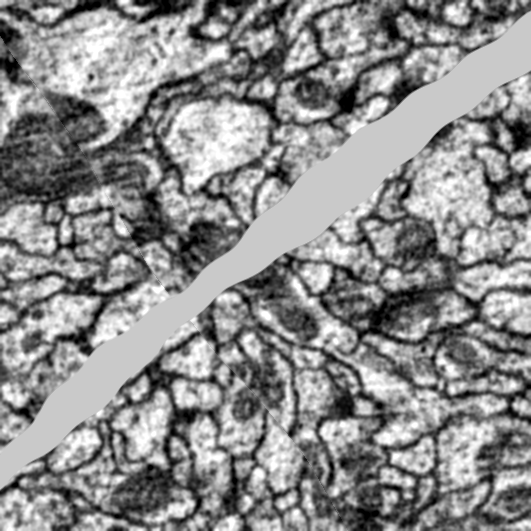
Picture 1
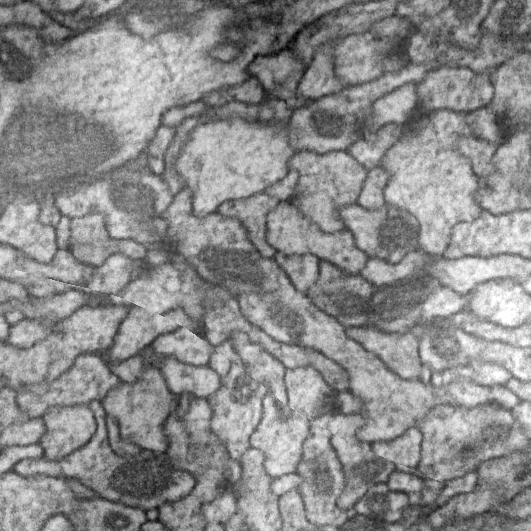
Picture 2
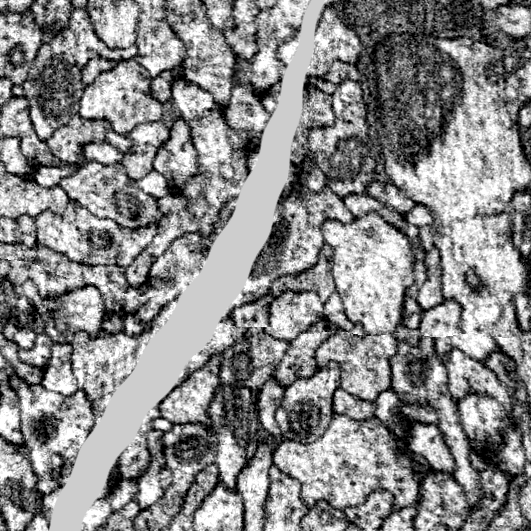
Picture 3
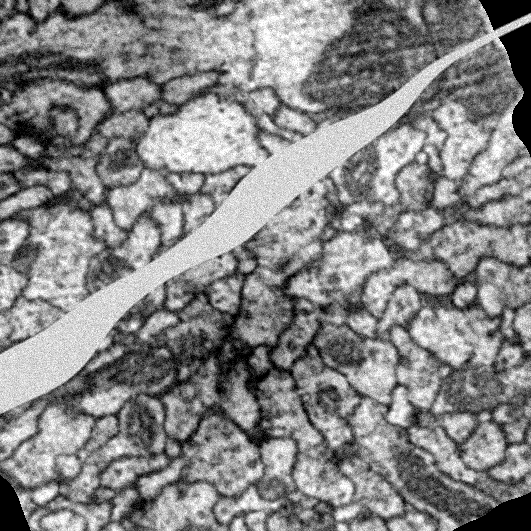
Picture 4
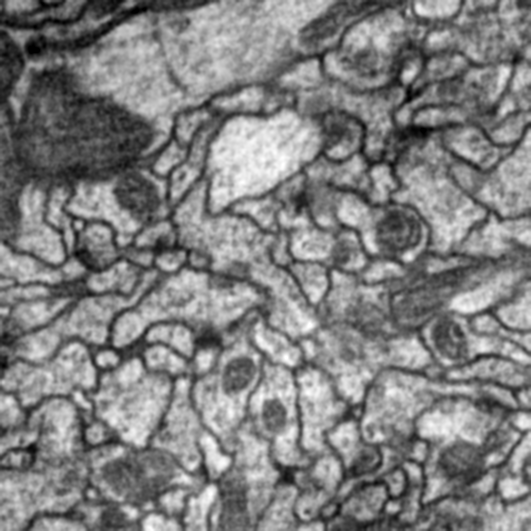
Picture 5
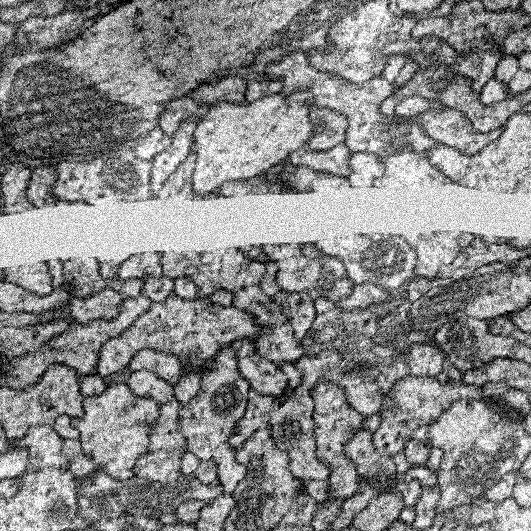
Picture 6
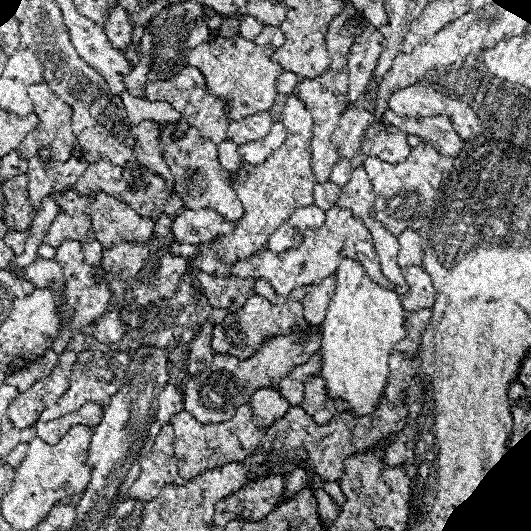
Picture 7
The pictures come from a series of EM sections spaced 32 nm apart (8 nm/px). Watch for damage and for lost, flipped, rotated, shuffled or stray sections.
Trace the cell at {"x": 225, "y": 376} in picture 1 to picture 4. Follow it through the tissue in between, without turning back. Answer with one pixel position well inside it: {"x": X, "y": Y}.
{"x": 362, "y": 323}

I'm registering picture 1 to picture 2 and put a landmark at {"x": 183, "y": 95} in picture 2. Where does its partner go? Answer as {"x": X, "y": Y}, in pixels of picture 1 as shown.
{"x": 174, "y": 73}

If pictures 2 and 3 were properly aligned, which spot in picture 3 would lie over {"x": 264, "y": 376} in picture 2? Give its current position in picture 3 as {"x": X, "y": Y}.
{"x": 120, "y": 245}

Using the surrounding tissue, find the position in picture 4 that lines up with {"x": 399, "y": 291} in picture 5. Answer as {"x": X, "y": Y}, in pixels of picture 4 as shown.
{"x": 156, "y": 347}

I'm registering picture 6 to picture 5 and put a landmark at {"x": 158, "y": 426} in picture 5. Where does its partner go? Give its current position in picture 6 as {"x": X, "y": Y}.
{"x": 144, "y": 454}

